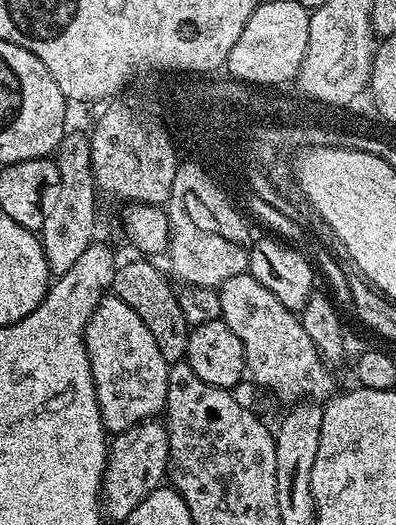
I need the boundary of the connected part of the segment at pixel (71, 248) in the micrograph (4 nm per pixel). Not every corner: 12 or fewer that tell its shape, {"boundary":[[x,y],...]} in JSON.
{"boundary":[[67,134],[53,159],[61,198],[41,233],[52,277],[95,236],[91,141]]}

